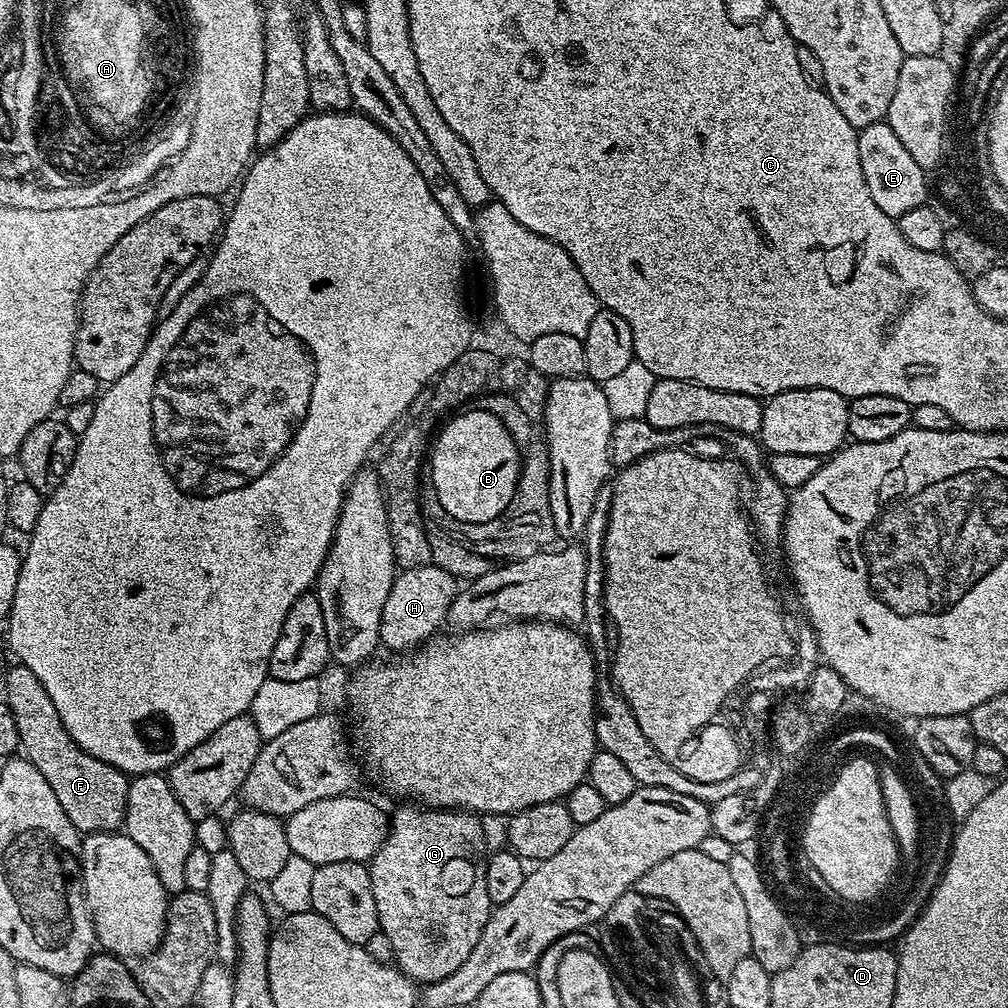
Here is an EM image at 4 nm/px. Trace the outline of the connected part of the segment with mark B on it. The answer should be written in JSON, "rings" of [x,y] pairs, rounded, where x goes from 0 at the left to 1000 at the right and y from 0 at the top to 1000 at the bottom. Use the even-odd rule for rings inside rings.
{"rings":[[[478,407],[457,409],[457,413],[449,412],[445,421],[436,426],[428,441],[433,447],[433,485],[440,495],[440,506],[454,518],[486,518],[502,506],[511,489],[518,444],[490,411]]]}

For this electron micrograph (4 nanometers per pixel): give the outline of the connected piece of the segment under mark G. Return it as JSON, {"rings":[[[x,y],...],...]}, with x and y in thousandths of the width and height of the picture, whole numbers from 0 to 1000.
{"rings":[[[402,797],[402,802],[397,802],[387,810],[385,819],[385,829],[381,832],[380,839],[372,845],[365,857],[367,867],[367,879],[371,879],[371,899],[375,899],[375,915],[377,924],[387,931],[389,947],[392,959],[396,960],[406,972],[414,977],[430,976],[454,962],[462,950],[466,950],[466,942],[474,938],[474,931],[478,931],[478,923],[484,914],[484,908],[489,903],[486,895],[486,887],[482,887],[482,844],[480,845],[480,825],[476,822],[475,809],[461,806],[459,804],[445,804],[443,802],[427,802],[424,800],[414,800],[412,797]]]}

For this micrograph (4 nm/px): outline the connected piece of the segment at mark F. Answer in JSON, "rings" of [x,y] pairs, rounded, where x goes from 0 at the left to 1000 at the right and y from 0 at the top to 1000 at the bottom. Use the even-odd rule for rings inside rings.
{"rings":[[[17,658],[15,662],[4,671],[2,692],[14,708],[23,749],[42,764],[42,772],[50,776],[54,792],[58,792],[62,805],[76,825],[119,825],[125,812],[128,771],[113,760],[85,748],[85,744],[69,732],[65,720],[62,720],[62,712],[58,712],[58,704],[54,704],[54,696],[50,696],[50,688],[46,688],[38,672],[25,659]]]}

